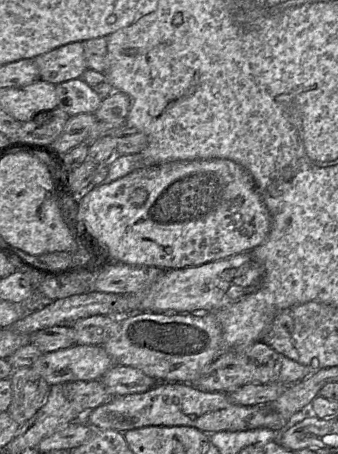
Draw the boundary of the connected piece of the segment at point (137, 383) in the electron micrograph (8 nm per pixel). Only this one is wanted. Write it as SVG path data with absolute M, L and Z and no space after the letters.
M113 365L99 380L111 397L144 393L157 384L140 369L124 365Z

